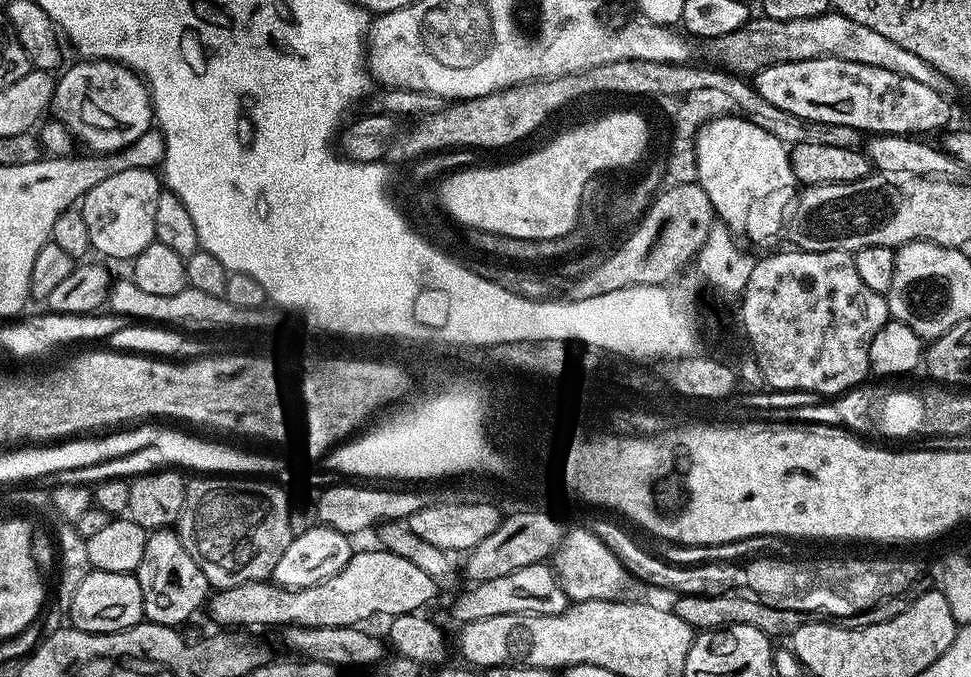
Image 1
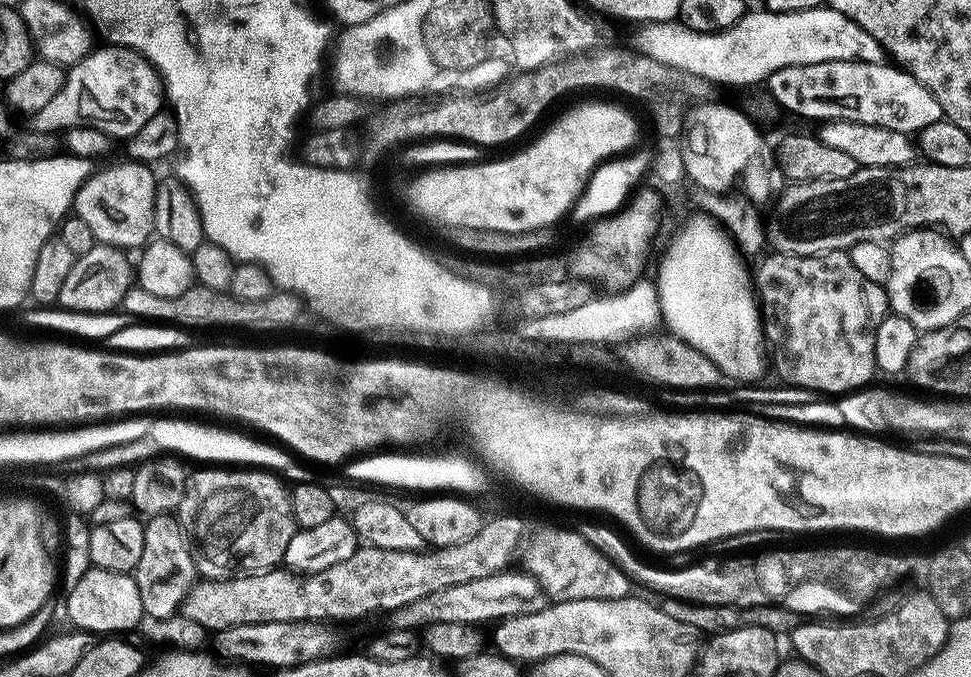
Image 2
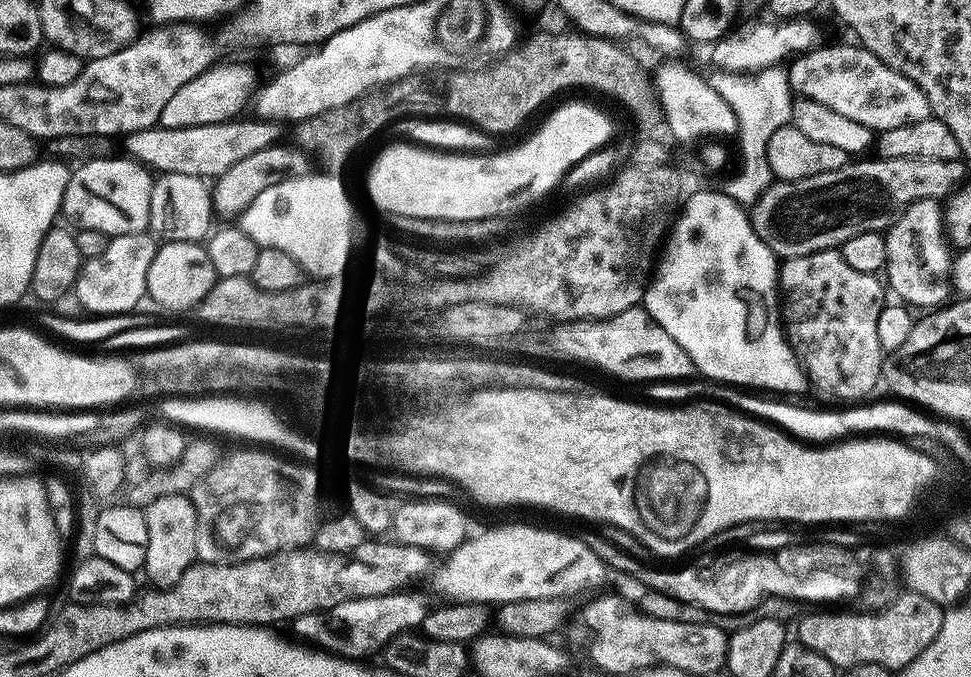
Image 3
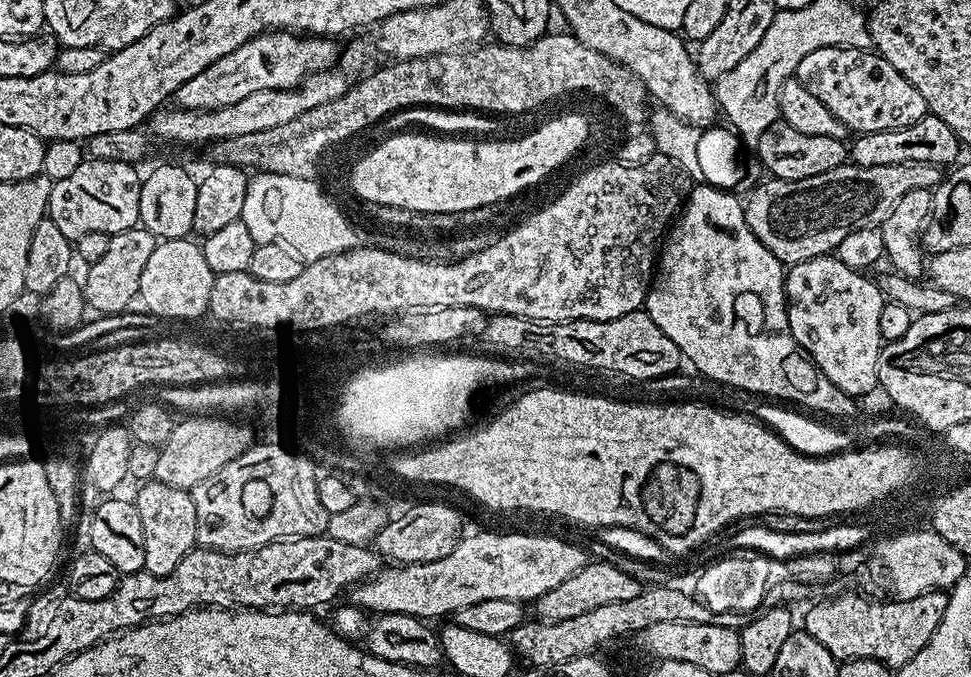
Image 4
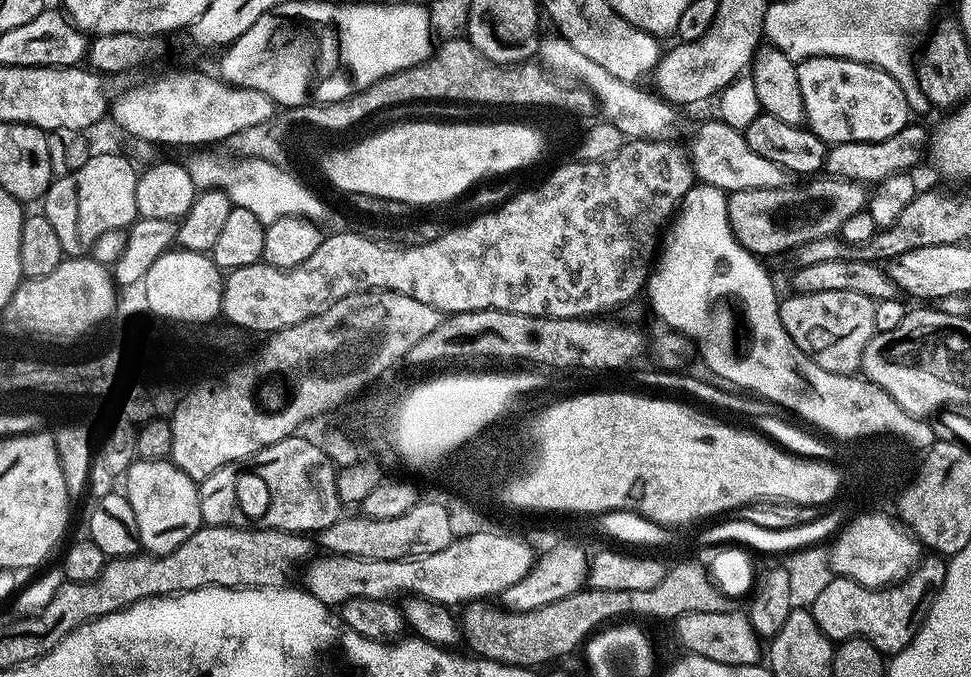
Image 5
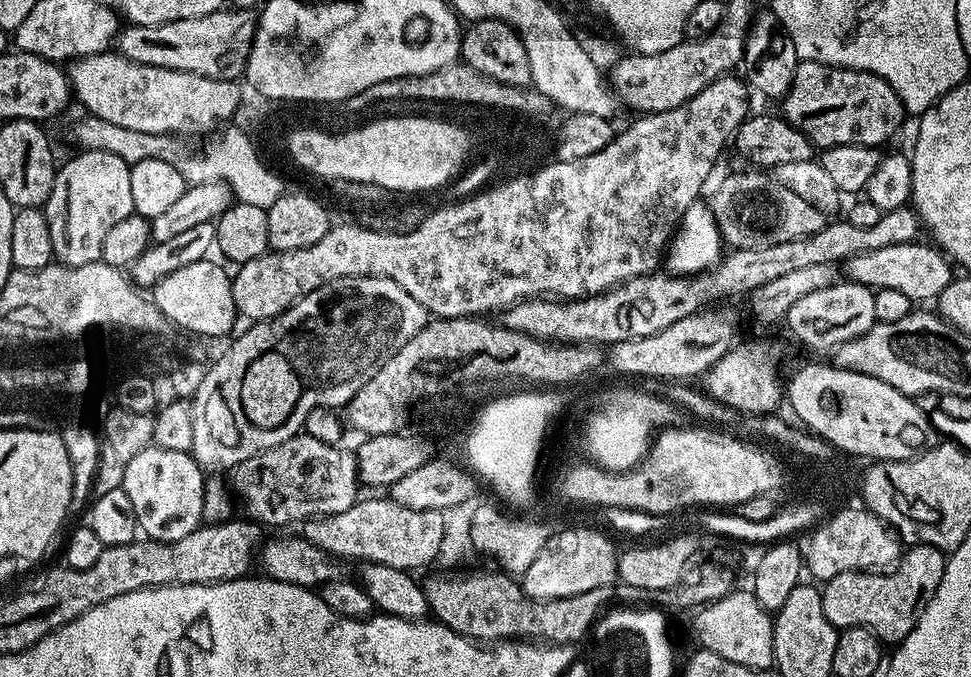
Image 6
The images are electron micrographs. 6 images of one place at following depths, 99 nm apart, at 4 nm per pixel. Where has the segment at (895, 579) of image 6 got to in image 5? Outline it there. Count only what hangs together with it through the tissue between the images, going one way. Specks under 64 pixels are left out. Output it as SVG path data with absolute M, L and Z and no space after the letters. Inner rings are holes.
M921 559L907 578L887 588L867 588L844 576L836 576L810 607L818 630L833 642L862 638L879 652L901 652L916 637L944 585L948 565L943 559L932 559L936 560Z

